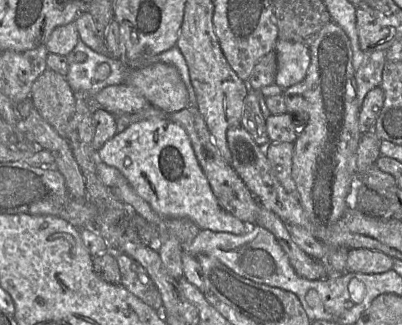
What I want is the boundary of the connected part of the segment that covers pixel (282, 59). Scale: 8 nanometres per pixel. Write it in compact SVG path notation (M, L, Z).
M278 39L274 52L277 57L275 83L279 87L285 90L304 80L311 61L307 46Z

